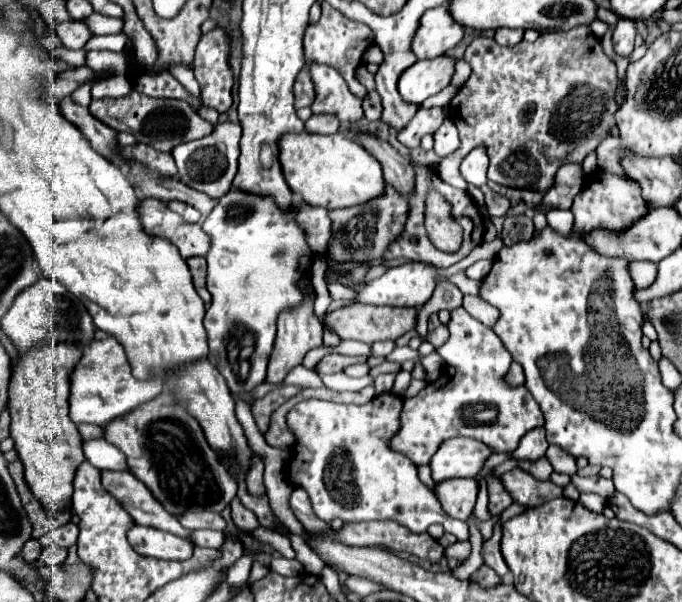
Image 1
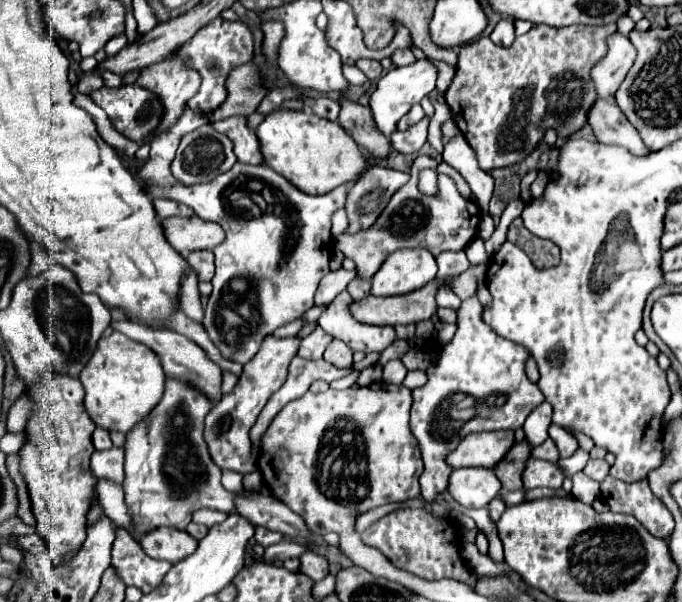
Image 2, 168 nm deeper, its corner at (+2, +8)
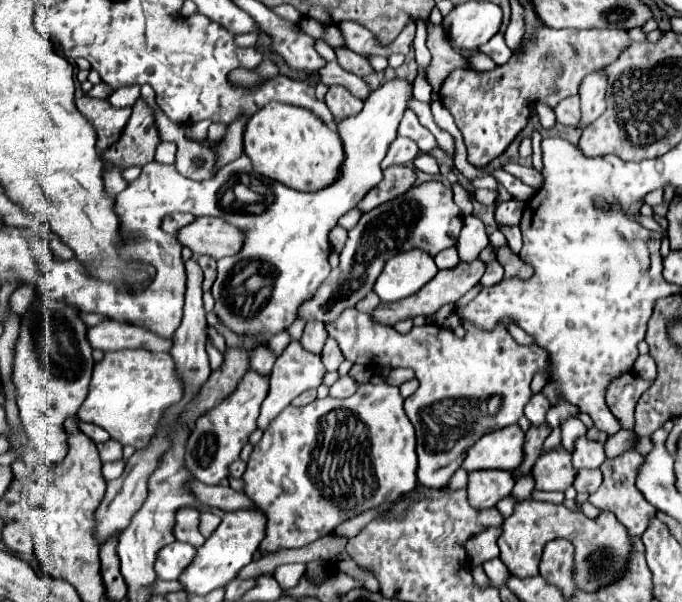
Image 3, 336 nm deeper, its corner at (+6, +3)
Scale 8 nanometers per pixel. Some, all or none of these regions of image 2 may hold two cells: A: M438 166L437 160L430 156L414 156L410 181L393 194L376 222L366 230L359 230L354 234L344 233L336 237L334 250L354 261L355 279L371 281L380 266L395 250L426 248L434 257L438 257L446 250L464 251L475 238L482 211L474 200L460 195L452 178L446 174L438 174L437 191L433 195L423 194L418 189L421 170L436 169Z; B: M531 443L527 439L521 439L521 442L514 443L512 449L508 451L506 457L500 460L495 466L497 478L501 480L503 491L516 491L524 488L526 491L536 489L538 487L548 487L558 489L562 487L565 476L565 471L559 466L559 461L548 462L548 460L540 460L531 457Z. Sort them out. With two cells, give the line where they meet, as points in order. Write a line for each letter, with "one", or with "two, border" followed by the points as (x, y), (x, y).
A: one
B: two, border (530, 456), (521, 474), (523, 486)

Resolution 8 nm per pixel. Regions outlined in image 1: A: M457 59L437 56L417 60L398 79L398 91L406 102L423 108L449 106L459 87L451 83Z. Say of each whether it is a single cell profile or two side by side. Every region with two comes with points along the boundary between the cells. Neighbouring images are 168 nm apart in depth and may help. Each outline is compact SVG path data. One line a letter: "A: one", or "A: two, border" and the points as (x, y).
A: two, border (451, 83), (436, 93), (429, 95), (420, 105)

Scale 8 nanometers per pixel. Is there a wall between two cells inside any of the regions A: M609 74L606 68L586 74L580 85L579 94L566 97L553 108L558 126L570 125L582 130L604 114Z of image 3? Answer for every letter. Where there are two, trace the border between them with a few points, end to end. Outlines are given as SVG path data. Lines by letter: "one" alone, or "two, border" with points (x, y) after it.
A: two, border (579, 94), (580, 111), (579, 128)

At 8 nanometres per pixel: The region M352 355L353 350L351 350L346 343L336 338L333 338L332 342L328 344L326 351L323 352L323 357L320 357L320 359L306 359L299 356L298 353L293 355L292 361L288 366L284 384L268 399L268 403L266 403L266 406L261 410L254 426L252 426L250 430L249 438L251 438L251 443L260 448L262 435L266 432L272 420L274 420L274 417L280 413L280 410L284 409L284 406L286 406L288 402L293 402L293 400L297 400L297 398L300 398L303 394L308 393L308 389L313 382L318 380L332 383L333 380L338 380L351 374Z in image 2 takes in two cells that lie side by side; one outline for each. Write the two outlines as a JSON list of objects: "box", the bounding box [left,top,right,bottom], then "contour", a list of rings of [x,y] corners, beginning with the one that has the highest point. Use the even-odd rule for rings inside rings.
[{"box":[323,338,353,369],"contour":[[[333,338],[332,342],[328,344],[326,351],[323,352],[323,360],[327,360],[338,369],[349,368],[352,365],[353,350],[340,341],[340,339]]]},{"box":[250,353,351,448],"contour":[[[298,353],[293,355],[284,384],[268,399],[268,403],[261,410],[250,430],[251,443],[260,448],[262,435],[274,420],[274,417],[280,413],[280,410],[284,409],[288,402],[293,402],[293,400],[297,400],[303,394],[308,393],[308,389],[313,382],[318,380],[332,383],[333,380],[348,376],[351,371],[351,367],[338,369],[327,360],[323,360],[323,357],[312,360],[303,358]]]}]

